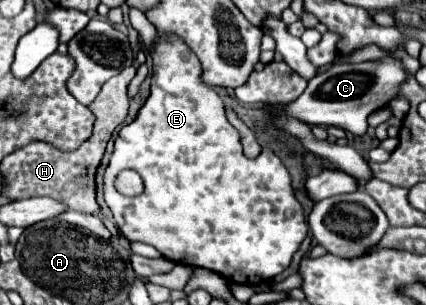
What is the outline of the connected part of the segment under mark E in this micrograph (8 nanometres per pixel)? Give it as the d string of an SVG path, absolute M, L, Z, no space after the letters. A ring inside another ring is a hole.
M157 34L155 38L155 44L149 52L151 56L151 96L147 98L147 102L143 104L143 108L139 110L137 118L123 126L115 138L115 148L113 148L113 154L111 154L111 160L105 168L105 178L103 178L103 194L105 194L105 202L109 206L109 210L113 212L113 218L117 222L117 228L119 232L129 240L129 242L143 242L143 244L149 244L153 248L157 248L167 260L173 260L177 264L187 264L187 266L195 266L195 268L207 268L207 270L213 270L217 274L221 274L227 282L233 282L233 284L249 284L249 286L259 286L259 284L265 284L269 280L273 280L277 274L281 274L289 264L291 264L291 258L293 254L299 250L301 242L305 240L307 232L309 232L309 226L307 226L307 220L305 220L305 214L303 214L303 206L299 204L299 200L295 198L295 192L293 192L293 186L291 186L291 174L287 172L287 168L283 166L283 162L279 160L279 156L269 150L267 146L261 150L261 154L255 158L255 160L249 160L245 158L243 150L241 150L241 138L239 138L239 132L229 124L227 116L225 116L225 108L223 108L223 100L221 96L211 88L207 86L203 80L201 80L201 62L197 60L197 56L189 50L189 46L185 46L185 42L171 34L171 36L163 36L163 34ZM121 170L135 170L143 182L145 182L145 190L141 196L135 196L135 198L127 198L123 194L119 194L113 186L113 180L115 176L121 172Z

